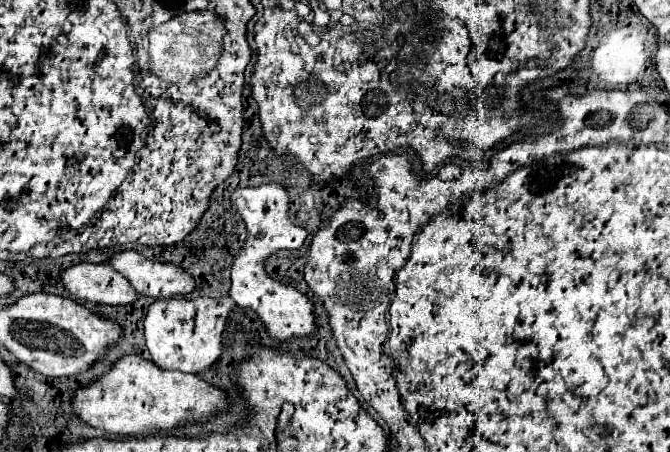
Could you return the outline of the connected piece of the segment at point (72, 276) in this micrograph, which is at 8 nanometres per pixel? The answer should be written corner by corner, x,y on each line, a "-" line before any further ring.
77,263
61,271
61,285
79,301
103,305
127,305
139,299
133,287
109,265

